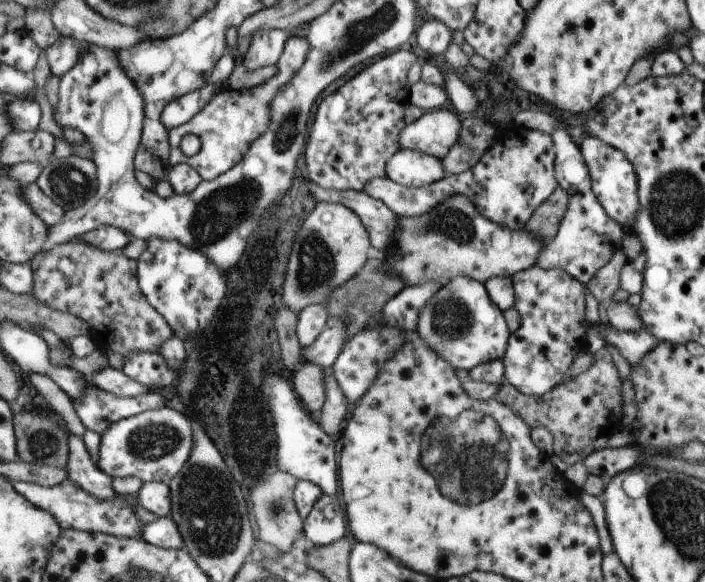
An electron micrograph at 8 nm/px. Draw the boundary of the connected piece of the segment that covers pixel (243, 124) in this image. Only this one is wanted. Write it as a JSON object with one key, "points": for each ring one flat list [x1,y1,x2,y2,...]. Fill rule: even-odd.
{"points":[[298,34,289,36,287,46,284,47,283,55,277,62,277,73,263,83,249,89,234,90,229,86,222,87,218,94,214,94,212,100,184,126,171,130,171,166,180,163,188,163,199,171,204,181,218,179,235,167,247,154,248,150,264,132,271,127,272,100,294,78,294,74,304,66,306,56,310,52,308,40],[187,134,196,134,202,142,202,148,196,156,188,156,182,152,182,140]]}

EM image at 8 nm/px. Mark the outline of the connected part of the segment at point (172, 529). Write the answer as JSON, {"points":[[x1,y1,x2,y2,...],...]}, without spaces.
{"points":[[172,514,168,517,159,517,156,522,146,524,142,532,144,532,144,539,156,546,176,550,187,548,182,528,178,526]]}

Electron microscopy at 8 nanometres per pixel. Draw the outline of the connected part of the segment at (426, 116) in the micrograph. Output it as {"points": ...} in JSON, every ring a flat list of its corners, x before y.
{"points":[[450,110,427,111,402,128,400,149,408,148,443,159,448,148,455,145,454,142,458,143,461,128,462,119,458,122]]}

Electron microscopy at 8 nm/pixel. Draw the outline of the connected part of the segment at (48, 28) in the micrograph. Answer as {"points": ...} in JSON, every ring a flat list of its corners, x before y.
{"points":[[38,8,27,9,25,30,44,50,59,43,63,37,62,31,56,26,53,12]]}

